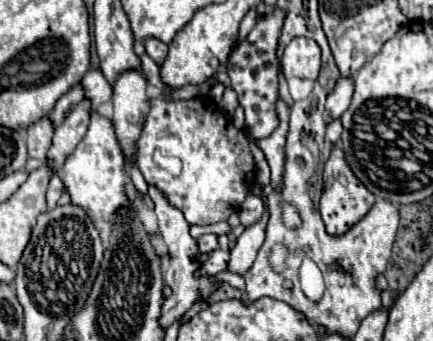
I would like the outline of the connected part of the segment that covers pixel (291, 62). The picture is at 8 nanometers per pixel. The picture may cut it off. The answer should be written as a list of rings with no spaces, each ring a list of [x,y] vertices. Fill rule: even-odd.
[[[294,38],[284,48],[282,74],[286,78],[298,76],[298,78],[312,78],[312,80],[316,80],[320,68],[322,68],[320,46],[312,38]]]

